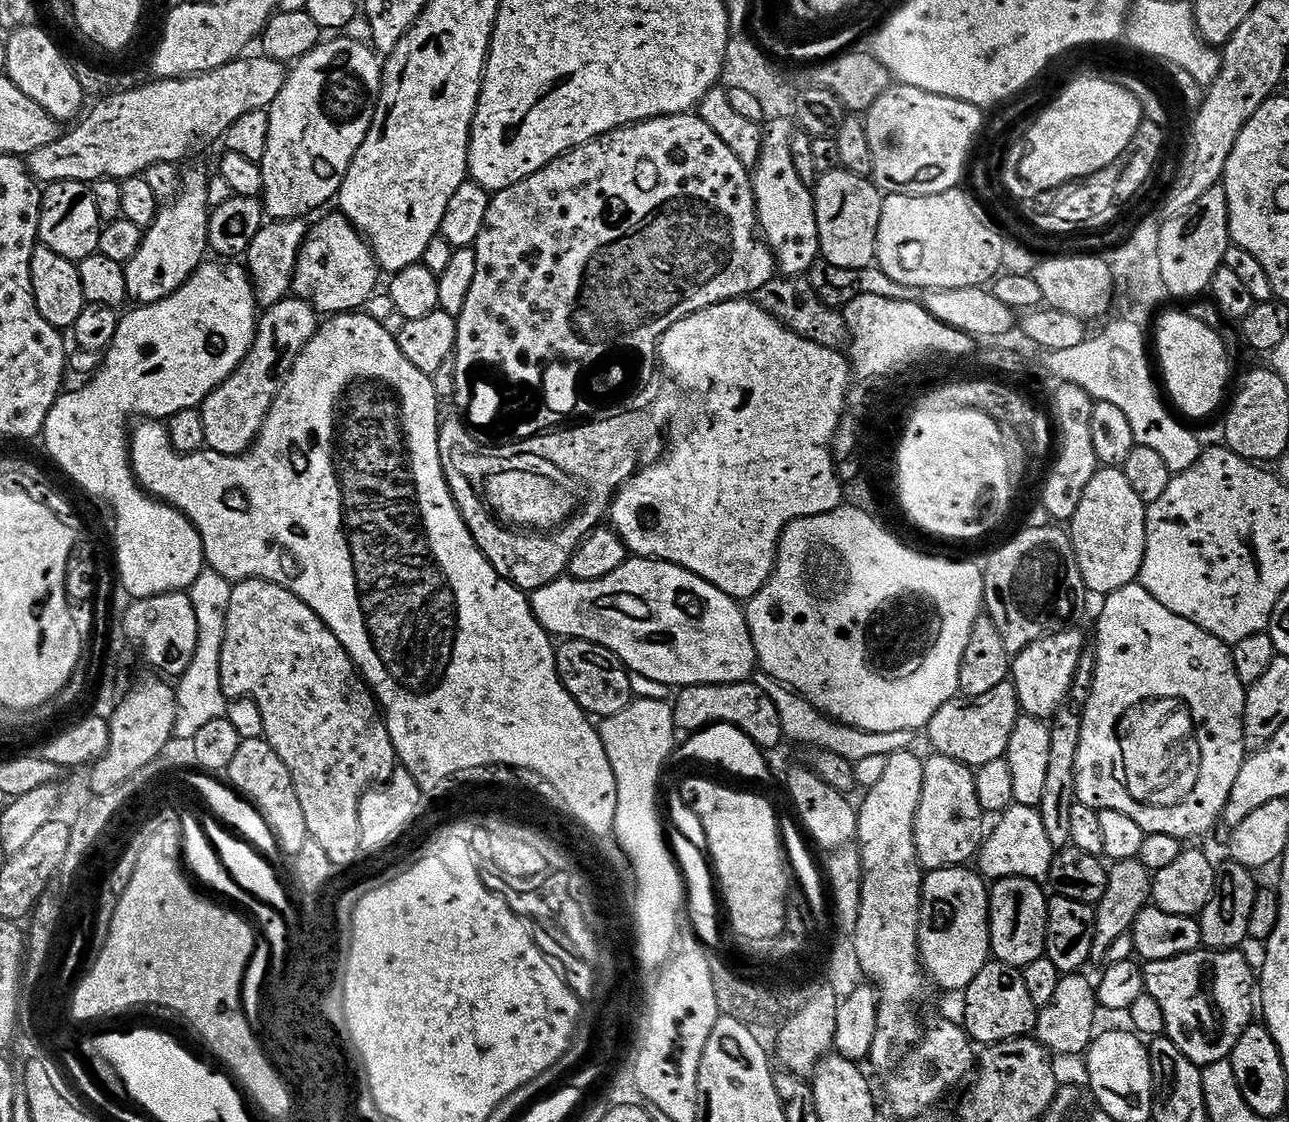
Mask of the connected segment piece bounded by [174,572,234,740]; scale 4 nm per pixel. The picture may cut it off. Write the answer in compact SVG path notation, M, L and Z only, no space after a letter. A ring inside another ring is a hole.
M203 572L190 589L198 616L198 646L192 664L179 681L176 692L176 725L174 736L178 739L194 740L202 726L227 715L228 698L220 685L220 655L227 639L226 613L231 600L233 583L214 572ZM208 686L218 686L208 688Z

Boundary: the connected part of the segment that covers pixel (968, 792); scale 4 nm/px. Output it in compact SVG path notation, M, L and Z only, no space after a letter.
M930 756L924 760L924 789L914 822L916 858L928 870L964 866L979 853L986 839L986 813L978 802L976 773L948 757Z

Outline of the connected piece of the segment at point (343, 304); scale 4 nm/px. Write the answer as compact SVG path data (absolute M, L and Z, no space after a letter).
M340 214L322 221L317 228L313 227L310 236L294 268L295 287L308 291L307 299L320 314L348 314L363 309L360 307L375 290L378 275L369 241Z

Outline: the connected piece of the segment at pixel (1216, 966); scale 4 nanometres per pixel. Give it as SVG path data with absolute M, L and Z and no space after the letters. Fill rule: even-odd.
M1197 950L1170 958L1172 964L1161 964L1159 960L1150 960L1147 962L1152 968L1146 963L1143 965L1143 973L1148 975L1148 981L1144 984L1152 984L1151 992L1156 992L1158 1006L1162 1006L1165 1033L1169 1040L1176 1036L1174 1043L1180 1040L1178 1050L1184 1048L1182 1054L1186 1054L1190 1062L1207 1066L1229 1059L1238 1038L1242 1038L1244 1031L1254 1022L1252 1004L1254 1008L1254 989L1258 984L1258 976L1254 968L1252 972L1247 958L1242 953L1243 951L1240 950L1232 950L1227 954L1220 950ZM1180 1024L1188 1024L1188 1028L1192 1028L1196 1036L1188 1040L1188 1032L1180 1032Z

